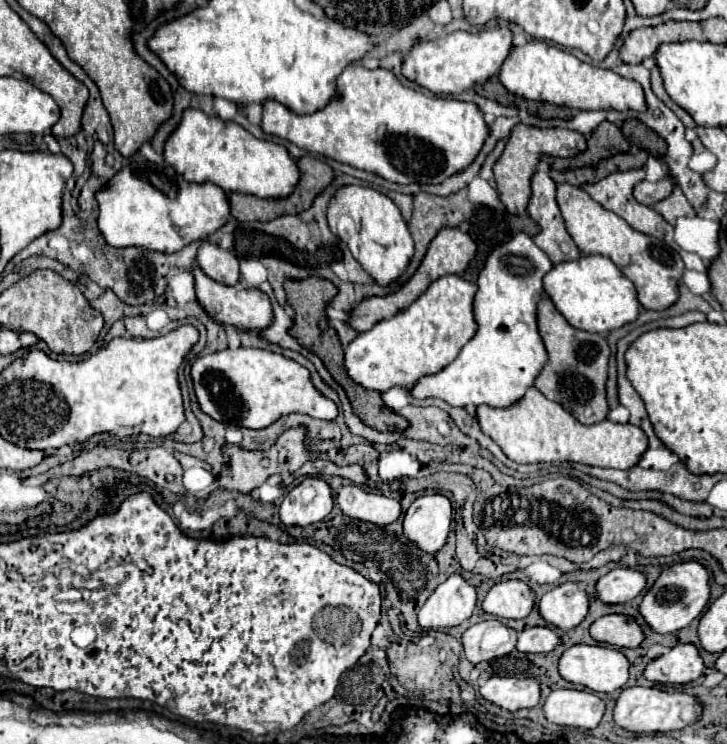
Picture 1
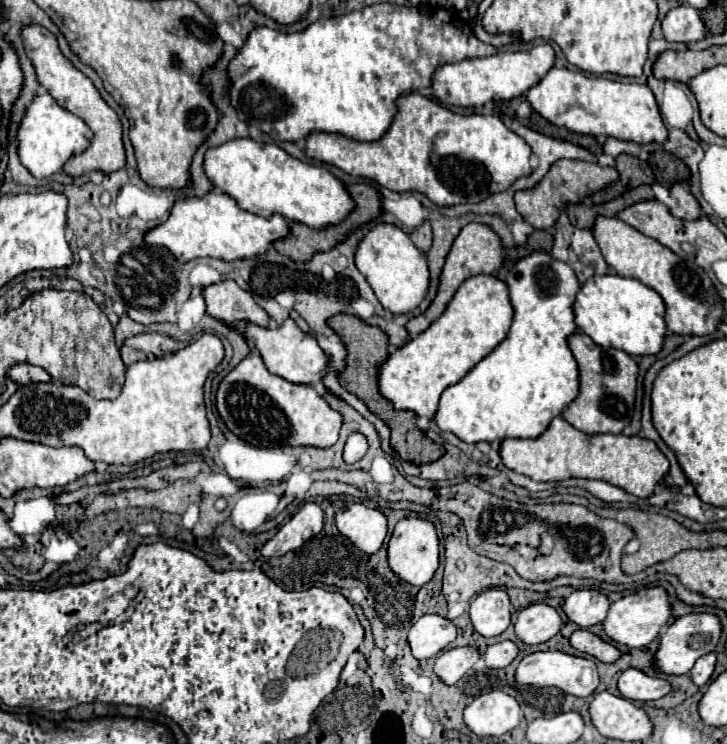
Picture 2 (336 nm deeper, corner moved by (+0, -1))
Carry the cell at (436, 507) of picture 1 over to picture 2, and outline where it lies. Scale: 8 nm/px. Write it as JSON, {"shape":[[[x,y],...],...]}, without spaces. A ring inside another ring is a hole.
{"shape":[[[404,517],[394,527],[394,533],[388,543],[388,563],[390,569],[404,581],[412,585],[424,585],[432,579],[434,571],[438,569],[438,553],[440,553],[440,541],[436,533],[436,525],[422,517]]]}

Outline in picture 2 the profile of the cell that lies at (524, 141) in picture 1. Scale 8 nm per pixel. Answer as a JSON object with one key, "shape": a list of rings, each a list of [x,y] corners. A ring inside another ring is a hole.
{"shape":[[[558,159],[544,175],[544,179],[536,183],[536,187],[516,191],[514,195],[516,209],[522,215],[522,219],[530,223],[534,229],[550,229],[560,215],[560,209],[562,209],[560,203],[568,203],[568,201],[578,203],[580,197],[590,195],[592,191],[598,191],[616,179],[618,179],[618,171],[614,167],[600,167],[598,163],[578,161],[578,159]]]}

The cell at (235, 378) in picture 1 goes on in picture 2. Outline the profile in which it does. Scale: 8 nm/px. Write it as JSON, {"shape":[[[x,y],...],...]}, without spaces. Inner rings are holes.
{"shape":[[[250,351],[218,385],[216,409],[226,427],[256,447],[332,447],[338,441],[344,417],[334,411],[310,385],[290,383],[272,375],[260,353]]]}

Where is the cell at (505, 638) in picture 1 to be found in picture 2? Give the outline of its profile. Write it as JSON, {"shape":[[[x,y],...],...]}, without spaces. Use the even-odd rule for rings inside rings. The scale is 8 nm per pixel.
{"shape":[[[454,647],[446,649],[436,657],[434,673],[446,683],[454,685],[464,677],[468,669],[472,669],[482,659],[482,653],[476,647]]]}

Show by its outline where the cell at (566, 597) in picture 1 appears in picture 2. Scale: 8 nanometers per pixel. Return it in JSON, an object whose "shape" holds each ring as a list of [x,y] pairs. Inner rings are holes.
{"shape":[[[532,603],[518,613],[514,627],[522,643],[538,645],[552,639],[562,629],[562,617],[546,603]]]}

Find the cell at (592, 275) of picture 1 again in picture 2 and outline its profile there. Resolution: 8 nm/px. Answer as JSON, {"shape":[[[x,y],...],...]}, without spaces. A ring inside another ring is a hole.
{"shape":[[[616,273],[594,275],[582,283],[572,309],[576,327],[604,349],[614,347],[628,355],[654,355],[662,347],[666,335],[664,301],[654,289],[646,287],[638,279],[620,277]]]}

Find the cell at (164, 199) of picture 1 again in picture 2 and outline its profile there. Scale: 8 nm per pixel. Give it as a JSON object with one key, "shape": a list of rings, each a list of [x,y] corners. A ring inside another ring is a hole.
{"shape":[[[212,189],[202,197],[176,199],[170,217],[150,229],[148,235],[144,235],[144,241],[148,245],[166,247],[180,263],[198,257],[218,257],[234,261],[264,253],[272,241],[284,235],[288,235],[288,221],[282,215],[272,215],[270,219],[266,219],[262,215],[244,211],[232,197]]]}

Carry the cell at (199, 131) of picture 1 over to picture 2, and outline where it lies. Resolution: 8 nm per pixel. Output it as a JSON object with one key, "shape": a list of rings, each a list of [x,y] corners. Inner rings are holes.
{"shape":[[[248,137],[210,147],[204,153],[204,173],[214,187],[236,199],[240,209],[262,217],[278,213],[290,221],[320,229],[330,223],[340,223],[354,207],[342,181],[326,167],[304,163],[274,143],[258,143]]]}

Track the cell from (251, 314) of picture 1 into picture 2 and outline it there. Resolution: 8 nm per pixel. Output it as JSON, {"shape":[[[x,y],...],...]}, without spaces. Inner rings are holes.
{"shape":[[[286,319],[280,327],[260,327],[256,323],[236,323],[234,329],[248,341],[254,341],[254,347],[264,359],[264,365],[268,367],[270,373],[280,375],[292,383],[312,383],[320,381],[324,375],[324,369],[328,365],[328,355],[318,347],[316,339],[310,333],[300,331],[300,327],[292,321]]]}

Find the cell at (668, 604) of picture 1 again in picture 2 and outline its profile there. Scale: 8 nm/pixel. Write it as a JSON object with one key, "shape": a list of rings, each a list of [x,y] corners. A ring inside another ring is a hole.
{"shape":[[[662,585],[646,587],[642,591],[636,591],[632,595],[626,595],[618,601],[614,601],[608,609],[608,615],[604,619],[604,631],[610,639],[628,645],[628,647],[646,647],[650,641],[654,641],[662,627],[668,625],[672,617],[672,607],[668,599],[668,591]]]}

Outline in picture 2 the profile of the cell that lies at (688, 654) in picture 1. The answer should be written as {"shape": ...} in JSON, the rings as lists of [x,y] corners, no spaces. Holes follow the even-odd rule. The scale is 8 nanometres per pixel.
{"shape":[[[626,669],[618,679],[618,689],[626,699],[646,703],[664,697],[672,689],[672,685],[666,679],[650,677],[640,669]]]}

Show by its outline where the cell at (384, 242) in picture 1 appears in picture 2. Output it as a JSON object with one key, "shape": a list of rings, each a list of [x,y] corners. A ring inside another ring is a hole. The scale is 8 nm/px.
{"shape":[[[392,223],[374,225],[356,247],[356,267],[368,279],[382,307],[390,313],[408,313],[424,299],[430,275],[424,253],[410,241],[410,237]]]}

